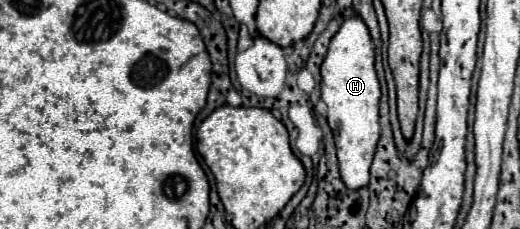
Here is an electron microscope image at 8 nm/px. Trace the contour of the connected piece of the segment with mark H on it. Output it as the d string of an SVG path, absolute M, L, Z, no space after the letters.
M352 16L346 20L328 46L328 54L322 62L322 100L328 106L326 120L334 132L334 142L338 150L340 176L346 188L364 188L370 180L370 164L380 138L378 122L378 102L380 84L374 70L374 44L366 24Z

